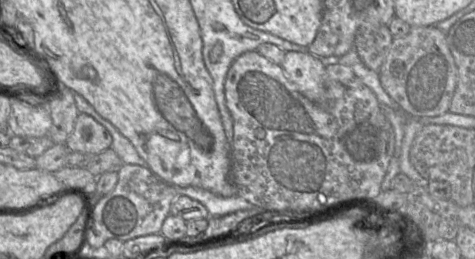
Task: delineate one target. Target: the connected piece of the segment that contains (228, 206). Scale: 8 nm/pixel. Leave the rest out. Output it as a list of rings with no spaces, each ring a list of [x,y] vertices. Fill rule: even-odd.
[[[177,185],[174,187],[178,195],[188,196],[203,204],[207,208],[210,217],[220,217],[239,210],[250,210],[255,207],[255,205],[237,194],[231,197],[221,197],[199,187],[181,187]]]

